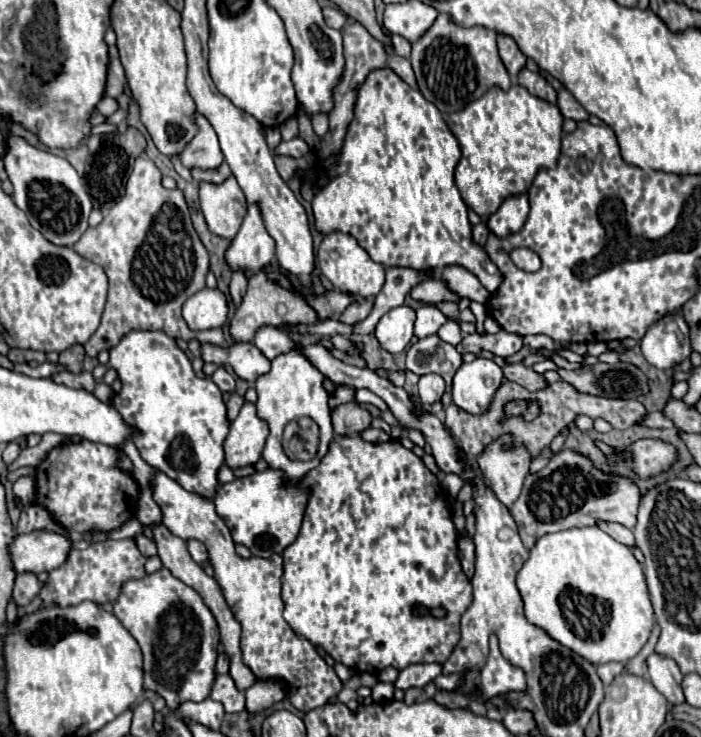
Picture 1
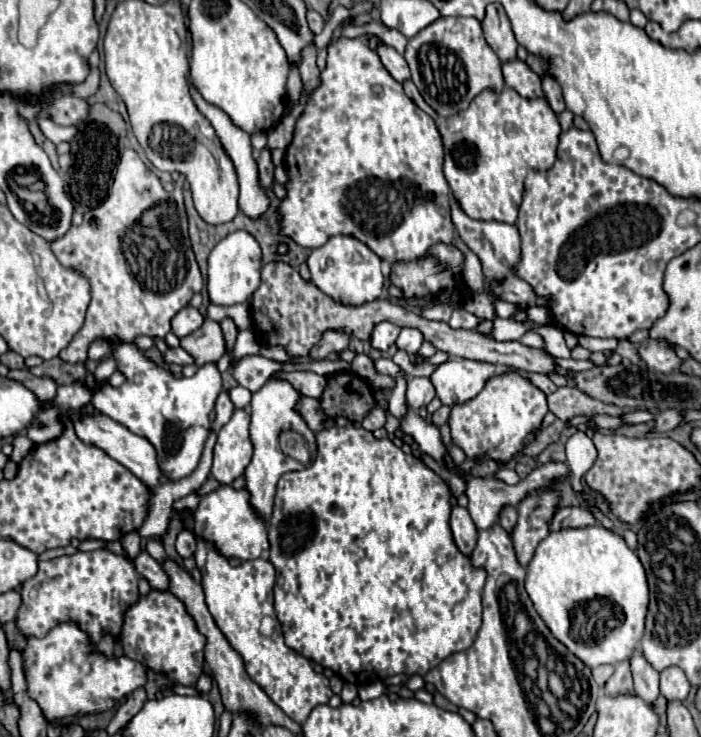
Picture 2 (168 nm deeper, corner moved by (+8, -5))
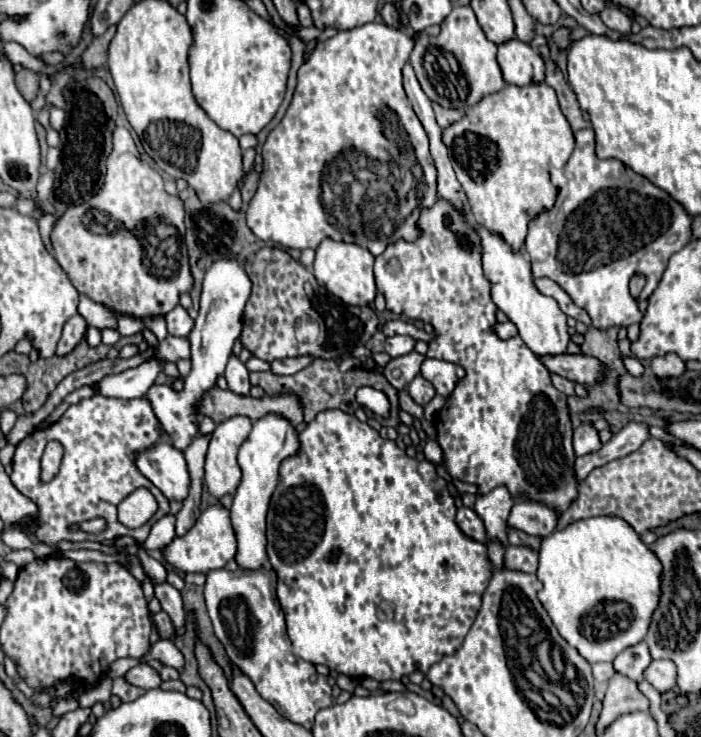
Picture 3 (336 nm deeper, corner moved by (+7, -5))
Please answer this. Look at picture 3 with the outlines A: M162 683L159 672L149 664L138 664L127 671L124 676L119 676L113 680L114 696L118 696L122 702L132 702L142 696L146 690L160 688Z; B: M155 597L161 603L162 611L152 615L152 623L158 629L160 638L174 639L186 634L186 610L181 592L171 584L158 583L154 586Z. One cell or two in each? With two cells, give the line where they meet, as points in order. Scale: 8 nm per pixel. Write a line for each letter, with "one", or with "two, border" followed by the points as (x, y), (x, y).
A: two, border (124, 674), (129, 683), (140, 686), (145, 691)
B: two, border (161, 611), (169, 617), (175, 636)

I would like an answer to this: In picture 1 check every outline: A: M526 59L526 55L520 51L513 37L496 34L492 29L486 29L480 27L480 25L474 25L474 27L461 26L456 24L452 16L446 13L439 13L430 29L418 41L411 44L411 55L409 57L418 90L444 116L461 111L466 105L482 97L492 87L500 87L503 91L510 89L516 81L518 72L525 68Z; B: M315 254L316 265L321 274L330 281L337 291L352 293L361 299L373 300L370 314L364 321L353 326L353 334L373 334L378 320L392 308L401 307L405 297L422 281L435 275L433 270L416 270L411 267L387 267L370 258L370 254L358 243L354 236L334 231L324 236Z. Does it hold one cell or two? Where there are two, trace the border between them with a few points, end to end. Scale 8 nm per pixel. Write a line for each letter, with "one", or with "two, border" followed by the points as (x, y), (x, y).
A: two, border (497, 34), (496, 45), (499, 58), (513, 81)
B: two, border (385, 268), (383, 285), (373, 300)

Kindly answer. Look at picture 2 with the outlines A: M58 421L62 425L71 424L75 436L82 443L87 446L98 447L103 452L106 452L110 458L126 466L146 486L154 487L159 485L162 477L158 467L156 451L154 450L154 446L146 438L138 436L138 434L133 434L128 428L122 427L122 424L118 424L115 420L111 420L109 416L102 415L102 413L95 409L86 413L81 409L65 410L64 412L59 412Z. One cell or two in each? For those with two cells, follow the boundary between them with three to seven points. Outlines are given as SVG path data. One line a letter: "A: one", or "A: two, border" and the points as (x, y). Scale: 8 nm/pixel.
A: one

